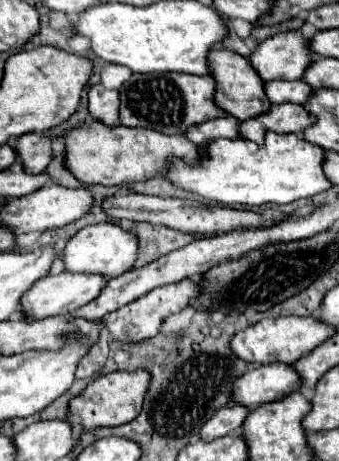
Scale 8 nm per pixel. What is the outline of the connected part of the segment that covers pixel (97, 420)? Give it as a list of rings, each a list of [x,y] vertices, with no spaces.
[[[143,370],[101,374],[81,394],[77,394],[75,398],[69,400],[67,422],[73,424],[75,420],[79,420],[83,432],[127,424],[141,412],[141,404],[143,404],[143,396],[147,392],[147,386],[149,386],[149,374]]]

